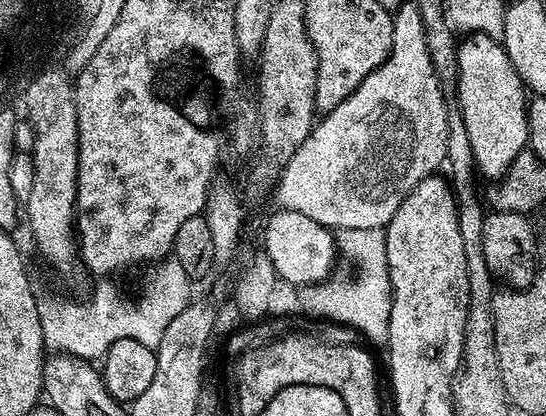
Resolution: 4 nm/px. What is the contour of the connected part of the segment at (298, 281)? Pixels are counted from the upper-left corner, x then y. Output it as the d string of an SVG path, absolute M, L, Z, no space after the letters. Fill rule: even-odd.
M275 210L267 220L267 229L263 232L265 254L271 259L275 275L280 281L288 280L294 286L322 284L332 275L331 267L337 261L337 249L332 229L324 224L313 222L300 212Z

